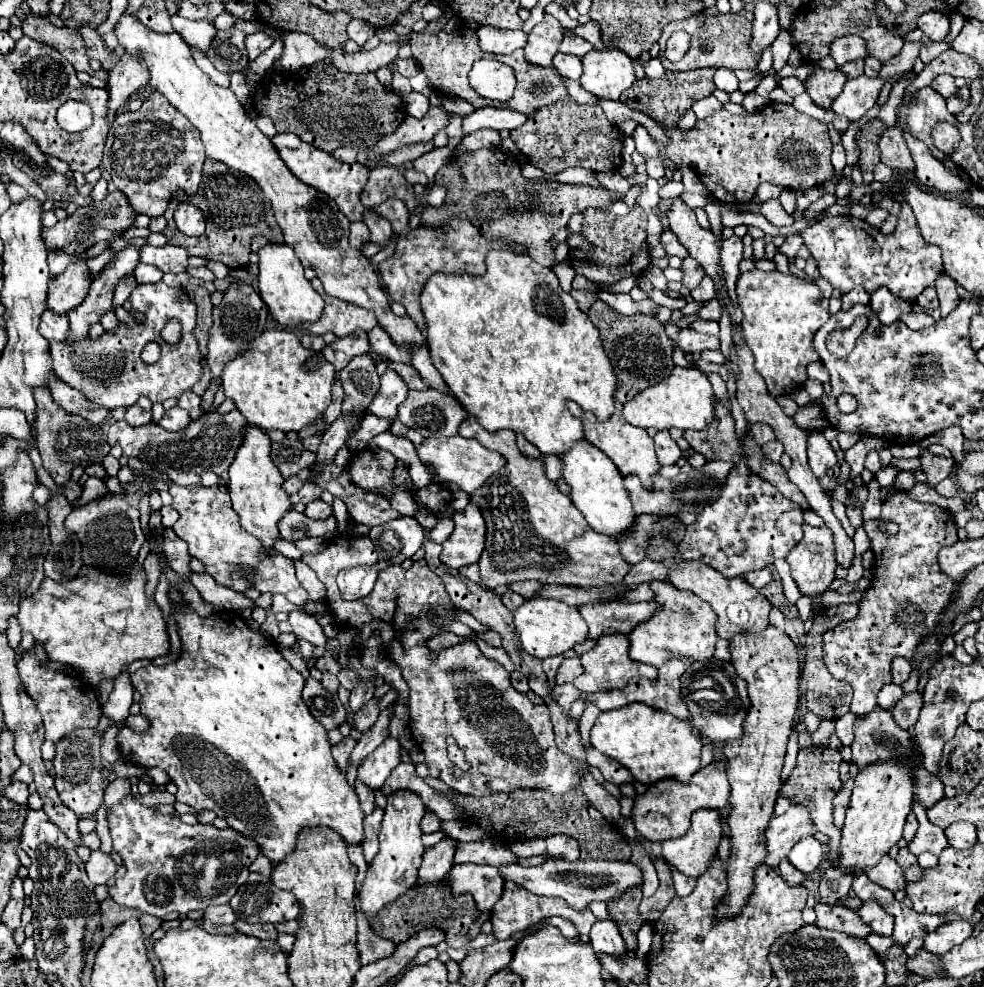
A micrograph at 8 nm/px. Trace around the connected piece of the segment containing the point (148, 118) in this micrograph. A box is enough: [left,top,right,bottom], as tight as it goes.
[102,92,206,218]

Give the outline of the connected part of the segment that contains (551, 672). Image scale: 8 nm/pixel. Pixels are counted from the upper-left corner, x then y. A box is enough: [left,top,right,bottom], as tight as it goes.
[542,654,564,684]

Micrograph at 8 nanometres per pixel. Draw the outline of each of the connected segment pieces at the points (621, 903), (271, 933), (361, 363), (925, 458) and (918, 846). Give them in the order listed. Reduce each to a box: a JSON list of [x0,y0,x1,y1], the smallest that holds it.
[[608,886,644,948],[234,920,278,942],[338,354,380,412],[922,450,954,486],[908,802,948,856]]

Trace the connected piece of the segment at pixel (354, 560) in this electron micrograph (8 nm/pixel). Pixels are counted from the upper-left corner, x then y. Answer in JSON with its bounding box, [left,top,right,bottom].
[302,534,578,796]

